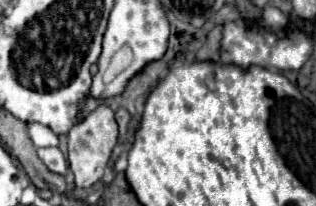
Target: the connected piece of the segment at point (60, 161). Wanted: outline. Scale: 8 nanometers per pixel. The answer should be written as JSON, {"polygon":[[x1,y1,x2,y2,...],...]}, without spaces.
{"polygon":[[39,148,37,150,37,156,47,166,49,172,59,174,59,176,65,176,67,174,67,162,65,162,65,156,61,154,59,148]]}

